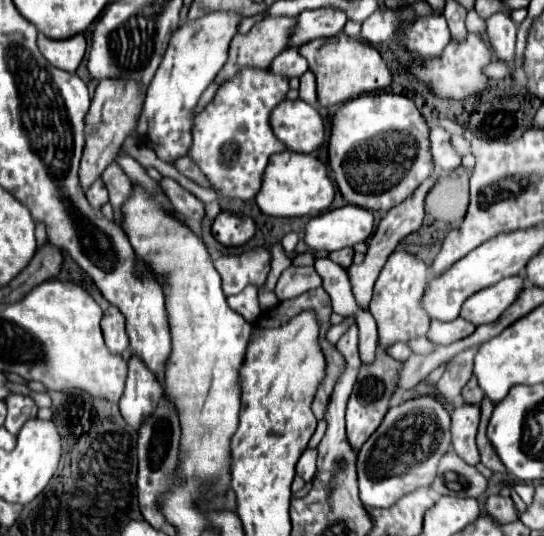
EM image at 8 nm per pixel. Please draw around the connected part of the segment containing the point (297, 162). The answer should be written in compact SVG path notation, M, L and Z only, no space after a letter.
M292 150L270 156L266 172L262 176L262 188L256 194L258 208L268 216L318 216L328 210L334 200L334 186L328 178L326 166L314 154L298 154Z

